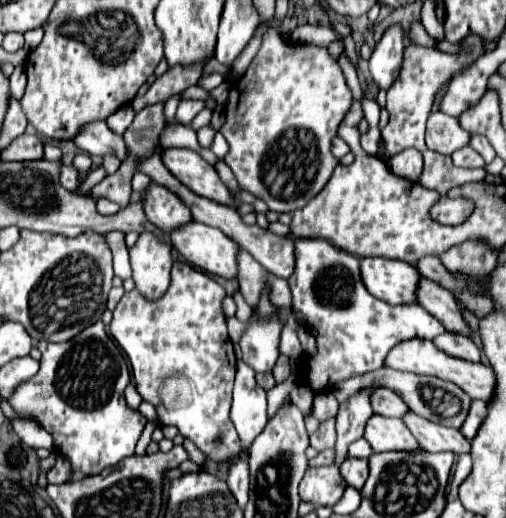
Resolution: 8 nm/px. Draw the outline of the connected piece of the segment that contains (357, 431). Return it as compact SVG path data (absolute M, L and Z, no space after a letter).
M377 386L363 388L341 404L339 414L335 418L335 426L337 426L337 444L335 444L337 460L335 460L335 464L341 464L347 458L347 446L363 436L367 418L371 418L371 414L373 414L371 394L375 392L375 388Z

